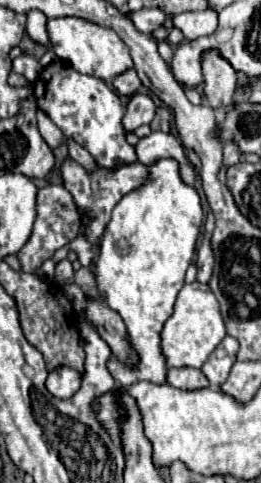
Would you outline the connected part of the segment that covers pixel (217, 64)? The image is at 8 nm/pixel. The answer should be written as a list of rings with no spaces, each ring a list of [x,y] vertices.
[[[209,49],[201,57],[201,69],[205,77],[205,97],[209,105],[211,107],[233,105],[237,73],[231,67],[231,63],[217,49]]]

